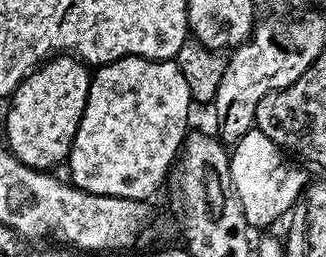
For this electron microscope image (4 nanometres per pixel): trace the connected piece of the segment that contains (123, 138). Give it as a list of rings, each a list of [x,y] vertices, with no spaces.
[[[122,57],[116,61],[111,61],[107,65],[98,66],[94,70],[89,87],[89,99],[85,103],[85,111],[81,123],[77,127],[77,135],[73,139],[69,164],[72,169],[72,179],[70,184],[84,189],[86,193],[93,195],[109,195],[110,197],[128,197],[134,201],[147,201],[163,185],[163,180],[168,180],[173,166],[176,164],[180,149],[183,148],[183,139],[189,132],[187,126],[187,116],[193,110],[193,102],[189,95],[189,83],[185,83],[185,75],[181,75],[179,68],[175,66],[174,60],[170,61],[150,61],[144,57]]]

